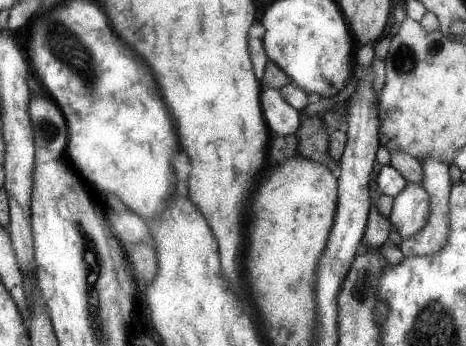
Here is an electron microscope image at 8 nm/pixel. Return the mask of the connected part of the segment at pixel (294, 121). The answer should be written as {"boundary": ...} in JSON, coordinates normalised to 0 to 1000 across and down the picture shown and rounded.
{"boundary":[[[567,251],[562,272],[564,327],[586,390],[614,396],[631,390],[644,373],[646,327],[629,315],[605,286],[599,257]]]}

